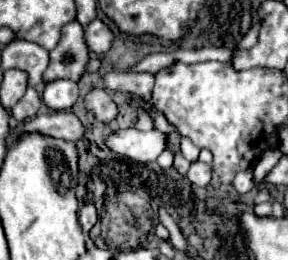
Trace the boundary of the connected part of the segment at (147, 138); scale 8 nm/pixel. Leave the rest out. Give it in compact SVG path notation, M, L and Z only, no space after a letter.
M118 129L104 139L104 145L122 157L138 163L148 163L162 153L162 149L166 147L166 137L156 129L148 133L138 129Z

